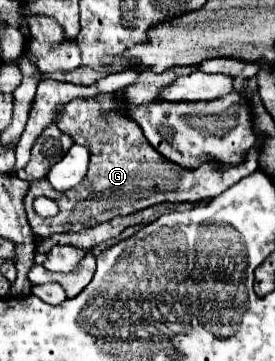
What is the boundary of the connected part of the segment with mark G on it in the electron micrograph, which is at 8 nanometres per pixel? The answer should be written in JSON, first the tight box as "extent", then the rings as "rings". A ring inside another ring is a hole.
{"extent":[25,93,257,237],"rings":[[[115,93],[73,99],[65,105],[57,127],[71,135],[79,145],[85,145],[91,151],[91,161],[85,179],[69,191],[55,191],[47,179],[33,183],[29,195],[25,197],[25,207],[31,229],[39,237],[49,237],[63,231],[81,231],[111,221],[117,215],[131,215],[161,203],[197,203],[201,199],[213,199],[257,169],[257,145],[249,151],[241,167],[217,167],[217,163],[201,163],[197,171],[185,171],[183,167],[169,163],[145,139],[141,127],[137,127],[137,123],[127,115]],[[39,195],[49,197],[59,205],[59,213],[55,217],[41,217],[33,209],[33,201]]]}

